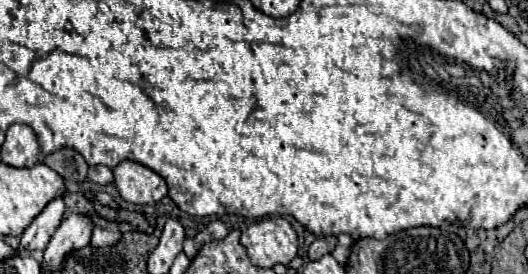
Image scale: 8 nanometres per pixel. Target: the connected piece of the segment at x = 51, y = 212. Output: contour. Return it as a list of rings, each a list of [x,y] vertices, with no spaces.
[[[63,196],[53,198],[43,208],[43,212],[29,224],[29,228],[23,232],[23,236],[21,236],[23,248],[29,250],[29,252],[33,252],[33,250],[45,250],[47,244],[49,244],[49,240],[51,240],[51,236],[53,236],[53,232],[61,224],[63,212],[65,212]]]

